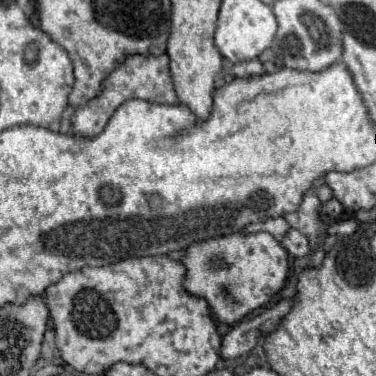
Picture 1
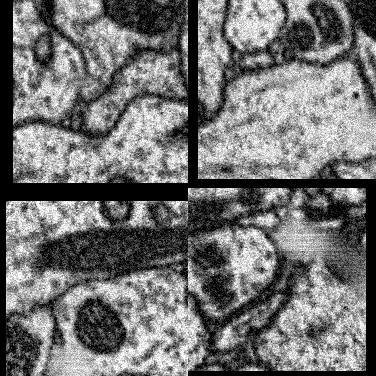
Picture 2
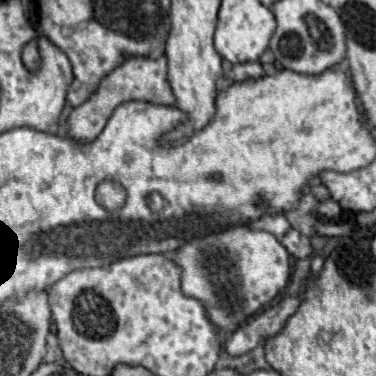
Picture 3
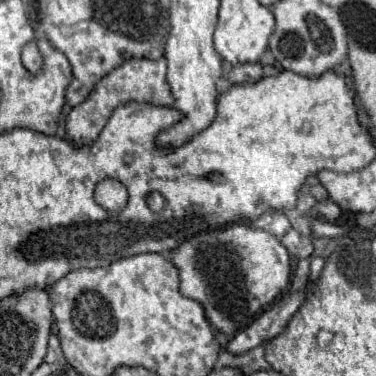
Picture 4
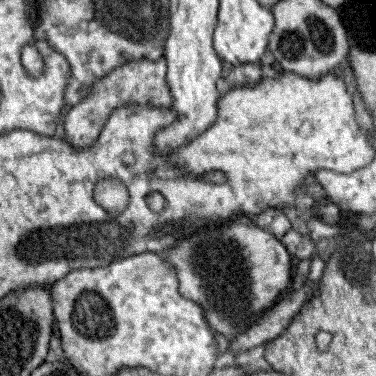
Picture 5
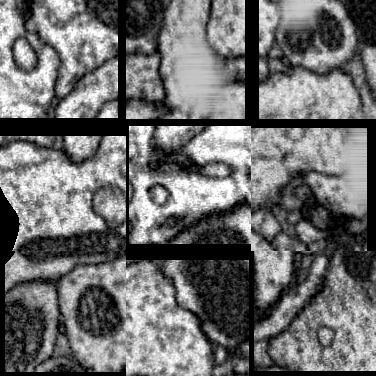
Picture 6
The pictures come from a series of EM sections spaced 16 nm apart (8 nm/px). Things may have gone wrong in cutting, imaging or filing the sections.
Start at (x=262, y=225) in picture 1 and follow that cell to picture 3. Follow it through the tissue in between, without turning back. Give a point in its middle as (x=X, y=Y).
(x=277, y=224)

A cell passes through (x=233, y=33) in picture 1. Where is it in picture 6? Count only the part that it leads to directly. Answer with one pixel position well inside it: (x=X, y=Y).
(x=235, y=24)

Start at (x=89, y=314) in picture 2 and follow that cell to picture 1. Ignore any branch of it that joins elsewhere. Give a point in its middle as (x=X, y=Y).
(x=135, y=312)

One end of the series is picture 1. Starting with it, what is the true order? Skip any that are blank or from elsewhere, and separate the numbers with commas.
1, 2, 3, 4, 5, 6

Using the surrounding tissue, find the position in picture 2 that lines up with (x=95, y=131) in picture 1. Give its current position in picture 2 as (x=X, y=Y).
(x=107, y=126)

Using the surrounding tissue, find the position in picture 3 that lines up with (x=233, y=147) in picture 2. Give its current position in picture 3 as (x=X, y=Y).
(x=224, y=156)

